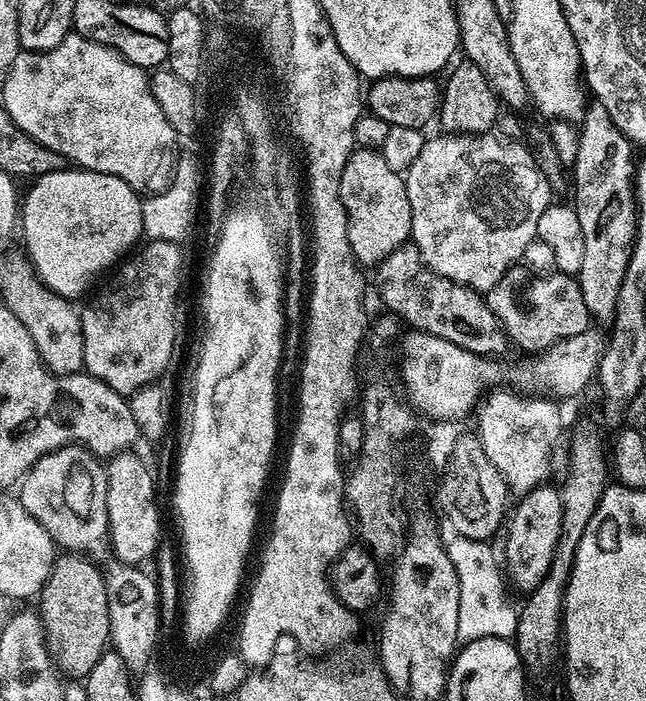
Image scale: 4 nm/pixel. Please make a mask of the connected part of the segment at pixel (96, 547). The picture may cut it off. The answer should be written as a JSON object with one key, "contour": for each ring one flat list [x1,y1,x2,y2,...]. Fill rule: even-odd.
{"contour":[[73,442,47,452,38,458,38,462,34,462,18,485,18,499,21,506,46,530,55,545,69,553,83,554,101,562,110,556,107,485,105,465,90,449]]}

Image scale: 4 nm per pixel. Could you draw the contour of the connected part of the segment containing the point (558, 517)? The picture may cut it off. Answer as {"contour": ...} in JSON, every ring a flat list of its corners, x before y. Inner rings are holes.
{"contour":[[532,486,521,496,524,497,517,502,513,512,511,509,506,520,506,524,508,522,508,537,504,540,504,552,502,548,502,564,506,569,506,576,511,587,513,584,514,587,521,588,521,593,527,594,540,585,542,578,546,578,546,574,550,570,550,562,554,558,554,550,558,546,558,534,562,530,562,498,559,487,556,486,553,488,535,488]]}

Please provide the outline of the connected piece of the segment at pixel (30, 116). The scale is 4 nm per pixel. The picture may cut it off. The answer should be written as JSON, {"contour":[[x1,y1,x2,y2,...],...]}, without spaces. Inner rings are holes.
{"contour":[[68,34,52,49,44,51,22,50,14,58,2,88,2,106,30,138,50,146,50,150,62,154,77,169,117,176,129,185,140,183,152,172,160,151,176,133,166,114,162,114,162,106,154,102,149,73,129,62,120,52,85,36]]}

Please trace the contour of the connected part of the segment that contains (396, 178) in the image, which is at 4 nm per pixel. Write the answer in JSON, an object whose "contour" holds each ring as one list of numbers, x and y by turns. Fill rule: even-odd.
{"contour":[[370,148,353,151,342,170,340,197,348,215,348,237,352,253,361,265,379,265,399,244,411,237,412,215,404,176,390,170,386,158,379,151]]}

